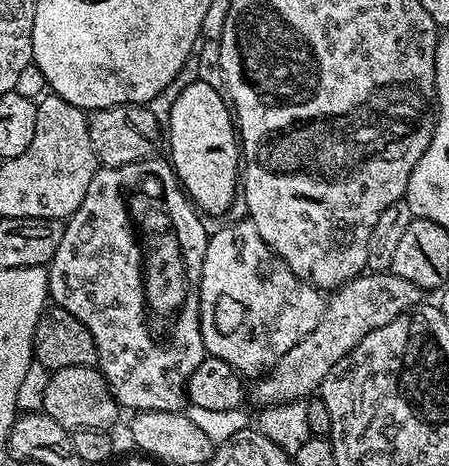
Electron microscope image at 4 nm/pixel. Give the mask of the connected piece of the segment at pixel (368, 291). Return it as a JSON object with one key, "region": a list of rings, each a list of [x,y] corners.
{"region":[[[360,274],[358,278],[340,286],[326,299],[321,320],[317,320],[317,328],[313,328],[309,336],[293,344],[293,348],[289,348],[289,352],[285,352],[285,356],[277,360],[273,369],[268,370],[250,387],[250,401],[255,401],[256,407],[262,408],[297,402],[314,395],[322,387],[325,376],[333,372],[333,364],[337,364],[337,360],[357,348],[357,344],[361,344],[361,340],[365,340],[369,332],[385,328],[389,320],[397,320],[397,316],[414,310],[424,298],[425,292],[420,286],[409,284],[409,280],[401,280],[401,276],[396,274]]]}

